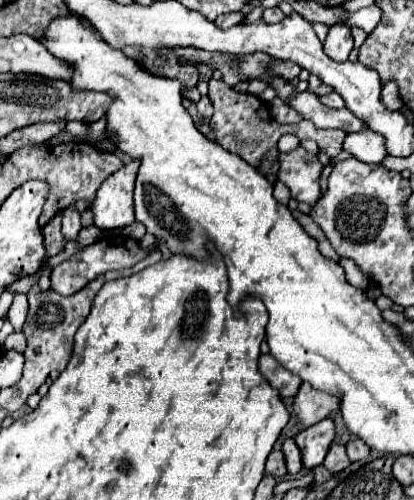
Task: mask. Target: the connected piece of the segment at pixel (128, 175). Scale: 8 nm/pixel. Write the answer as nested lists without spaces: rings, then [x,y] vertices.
[[[131,160],[109,176],[97,190],[97,198],[91,208],[97,228],[113,230],[133,224],[133,188],[139,164],[141,160]]]

